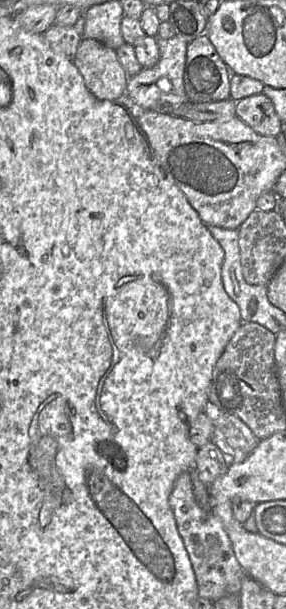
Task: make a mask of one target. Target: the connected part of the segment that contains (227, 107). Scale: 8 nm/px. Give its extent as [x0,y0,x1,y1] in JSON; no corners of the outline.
[126,35,237,122]

